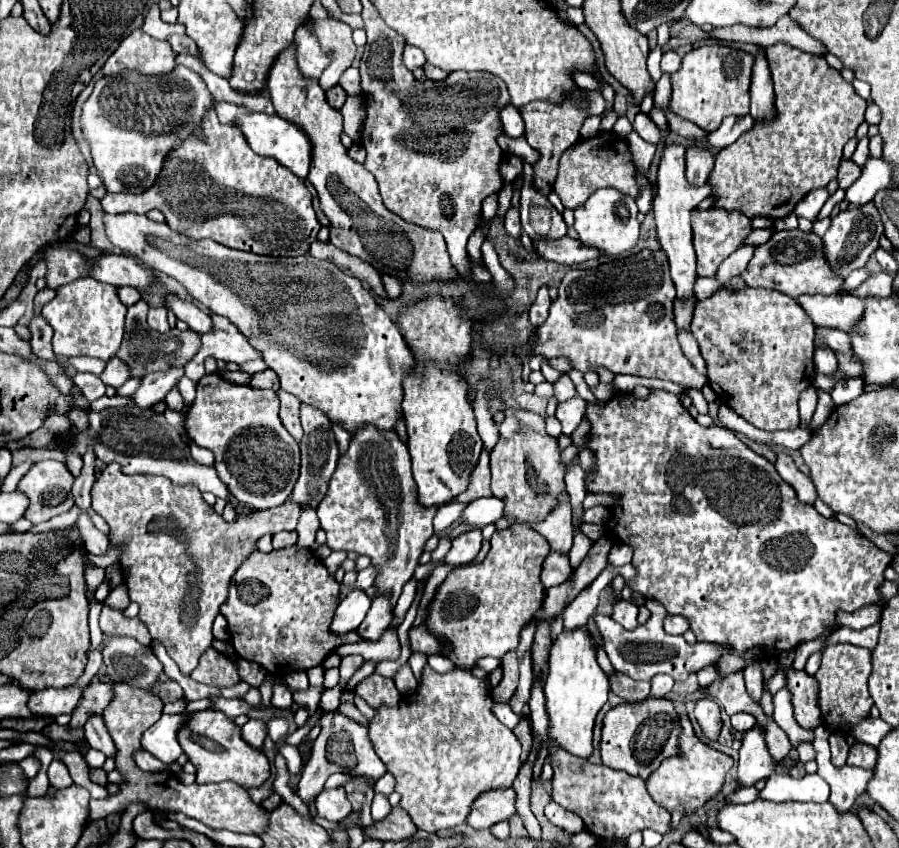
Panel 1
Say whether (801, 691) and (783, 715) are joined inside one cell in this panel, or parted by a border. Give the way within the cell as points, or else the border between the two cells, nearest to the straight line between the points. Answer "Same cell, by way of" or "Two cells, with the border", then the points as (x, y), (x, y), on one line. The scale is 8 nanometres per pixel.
Two cells, with the border (786, 687), (789, 687), (791, 692), (791, 701), (794, 707), (794, 718), (798, 721), (798, 724), (802, 728), (805, 728), (806, 730), (813, 730)

